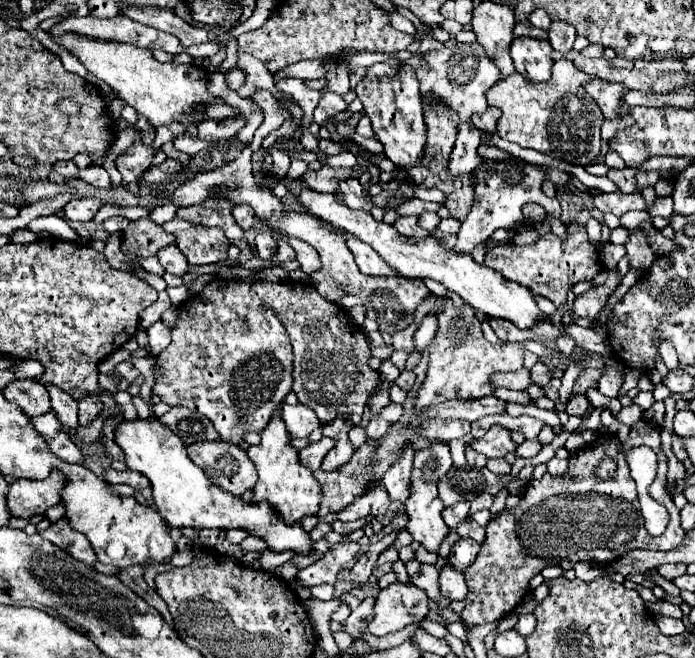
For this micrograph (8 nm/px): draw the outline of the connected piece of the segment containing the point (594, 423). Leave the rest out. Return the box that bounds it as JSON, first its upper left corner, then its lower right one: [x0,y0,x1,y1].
[572,408,606,434]

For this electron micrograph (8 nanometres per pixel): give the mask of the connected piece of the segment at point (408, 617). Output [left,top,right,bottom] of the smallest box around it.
[370,583,428,637]

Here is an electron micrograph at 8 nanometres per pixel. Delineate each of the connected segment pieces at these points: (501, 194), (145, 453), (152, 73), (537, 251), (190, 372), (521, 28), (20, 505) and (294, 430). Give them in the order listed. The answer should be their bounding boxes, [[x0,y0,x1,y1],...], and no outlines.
[[454,161,562,253],[116,419,314,555],[58,33,240,127],[484,223,604,307],[154,279,292,445],[514,21,548,39],[8,469,66,519],[280,403,320,437]]

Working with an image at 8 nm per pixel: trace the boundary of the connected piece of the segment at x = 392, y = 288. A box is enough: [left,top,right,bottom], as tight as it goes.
[168,90,428,323]

